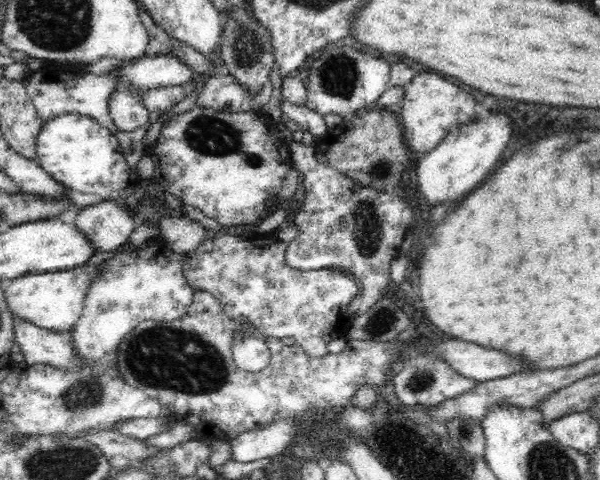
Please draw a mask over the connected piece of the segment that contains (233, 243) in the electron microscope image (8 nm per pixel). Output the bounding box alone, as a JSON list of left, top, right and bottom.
[183,225,360,372]

